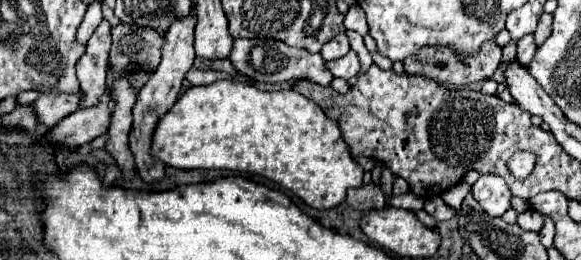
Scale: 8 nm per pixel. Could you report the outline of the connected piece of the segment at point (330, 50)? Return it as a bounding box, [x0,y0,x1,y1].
[321,34,351,60]

